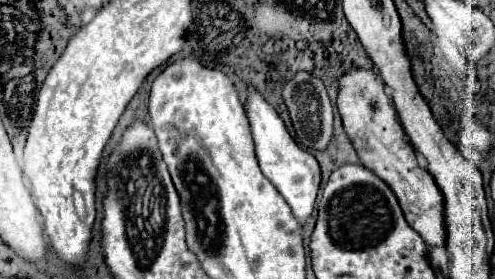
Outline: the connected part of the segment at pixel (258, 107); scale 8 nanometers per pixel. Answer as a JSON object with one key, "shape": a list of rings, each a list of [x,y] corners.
{"shape":[[[247,86],[245,110],[247,110],[249,124],[251,124],[251,134],[253,134],[253,142],[255,142],[255,154],[257,154],[257,160],[259,160],[259,166],[261,166],[263,174],[283,194],[283,198],[287,200],[287,204],[293,210],[295,218],[301,224],[305,224],[305,220],[313,212],[317,190],[319,190],[319,184],[321,184],[321,170],[319,170],[319,164],[317,164],[315,156],[305,152],[305,150],[301,150],[295,144],[295,140],[287,132],[283,120],[275,112],[275,108],[257,92],[255,86]]]}

